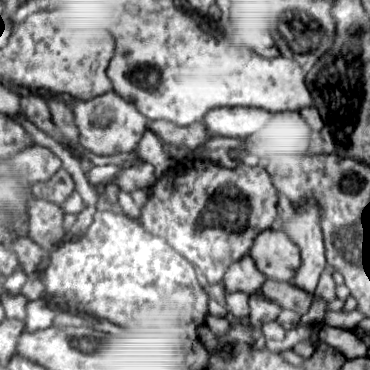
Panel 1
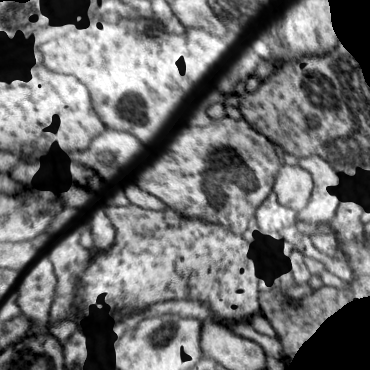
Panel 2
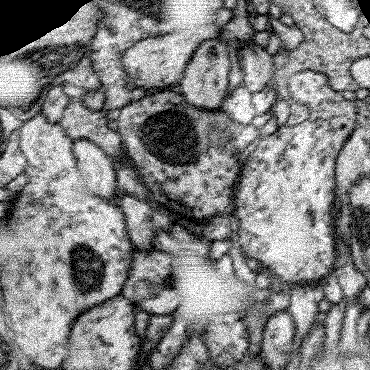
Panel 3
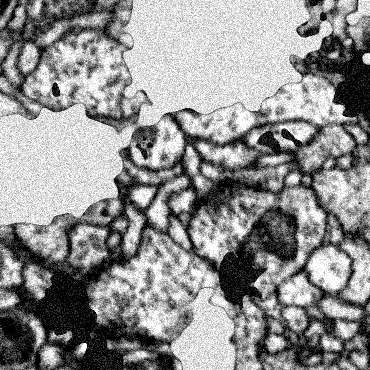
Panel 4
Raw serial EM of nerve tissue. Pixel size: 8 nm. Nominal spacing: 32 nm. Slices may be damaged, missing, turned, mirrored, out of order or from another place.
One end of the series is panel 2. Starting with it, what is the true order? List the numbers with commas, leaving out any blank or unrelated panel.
2, 4, 1, 3

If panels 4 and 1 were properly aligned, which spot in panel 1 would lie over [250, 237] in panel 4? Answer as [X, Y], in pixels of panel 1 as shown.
[203, 212]

